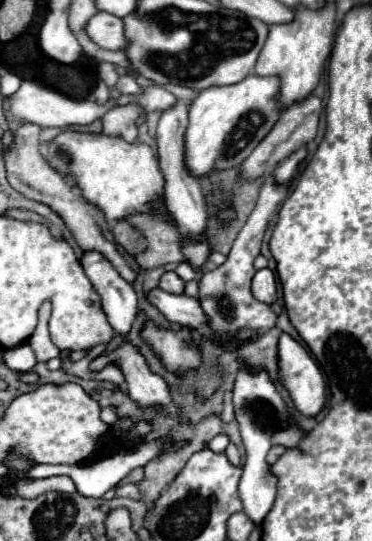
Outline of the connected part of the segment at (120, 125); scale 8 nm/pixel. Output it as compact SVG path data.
M137 103L129 105L115 105L103 117L103 133L105 135L119 135L127 141L137 139L137 117L143 113L143 107Z

